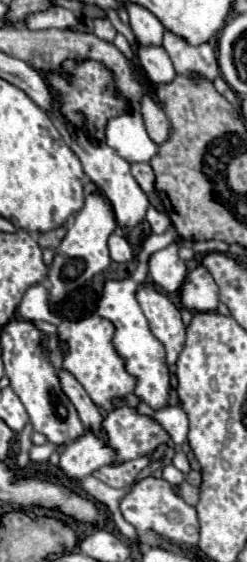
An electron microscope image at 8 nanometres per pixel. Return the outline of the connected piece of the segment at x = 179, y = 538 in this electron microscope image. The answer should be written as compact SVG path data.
M147 477L139 483L133 485L131 493L127 493L121 503L119 509L123 513L123 517L137 529L153 529L155 533L181 543L181 545L197 545L199 543L199 521L197 521L197 513L195 507L189 507L175 491L173 487L163 481L163 479L155 479L155 477Z

